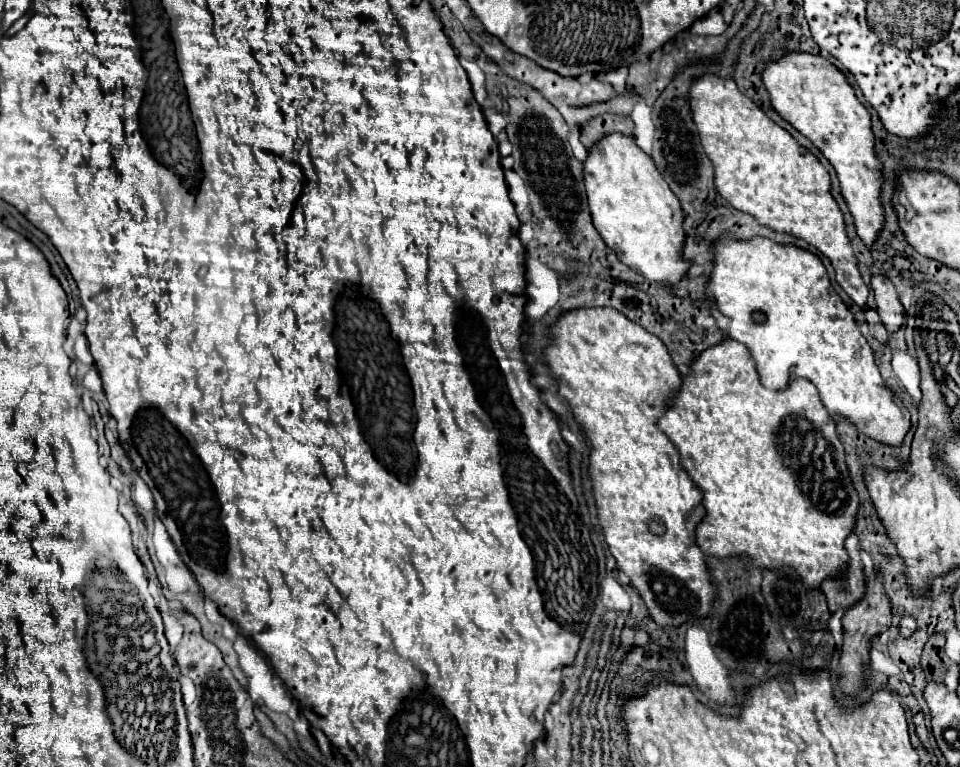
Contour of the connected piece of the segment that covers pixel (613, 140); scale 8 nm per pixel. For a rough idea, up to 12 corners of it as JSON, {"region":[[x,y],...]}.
{"region":[[632,137],[584,163],[594,227],[624,265],[676,285],[686,213]]}

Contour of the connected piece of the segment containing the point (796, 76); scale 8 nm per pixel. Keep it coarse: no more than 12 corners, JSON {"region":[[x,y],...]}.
{"region":[[820,55],[762,79],[780,117],[836,169],[864,245],[884,225],[868,109]]}

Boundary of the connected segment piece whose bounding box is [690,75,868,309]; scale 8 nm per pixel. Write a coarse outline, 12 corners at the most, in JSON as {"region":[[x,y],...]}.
{"region":[[698,77],[690,107],[718,193],[868,285],[824,165],[742,95]]}

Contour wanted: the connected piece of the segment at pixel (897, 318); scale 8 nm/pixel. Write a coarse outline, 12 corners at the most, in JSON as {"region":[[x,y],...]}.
{"region":[[874,275],[880,321],[888,333],[904,323],[904,307],[894,285],[886,277]]}

